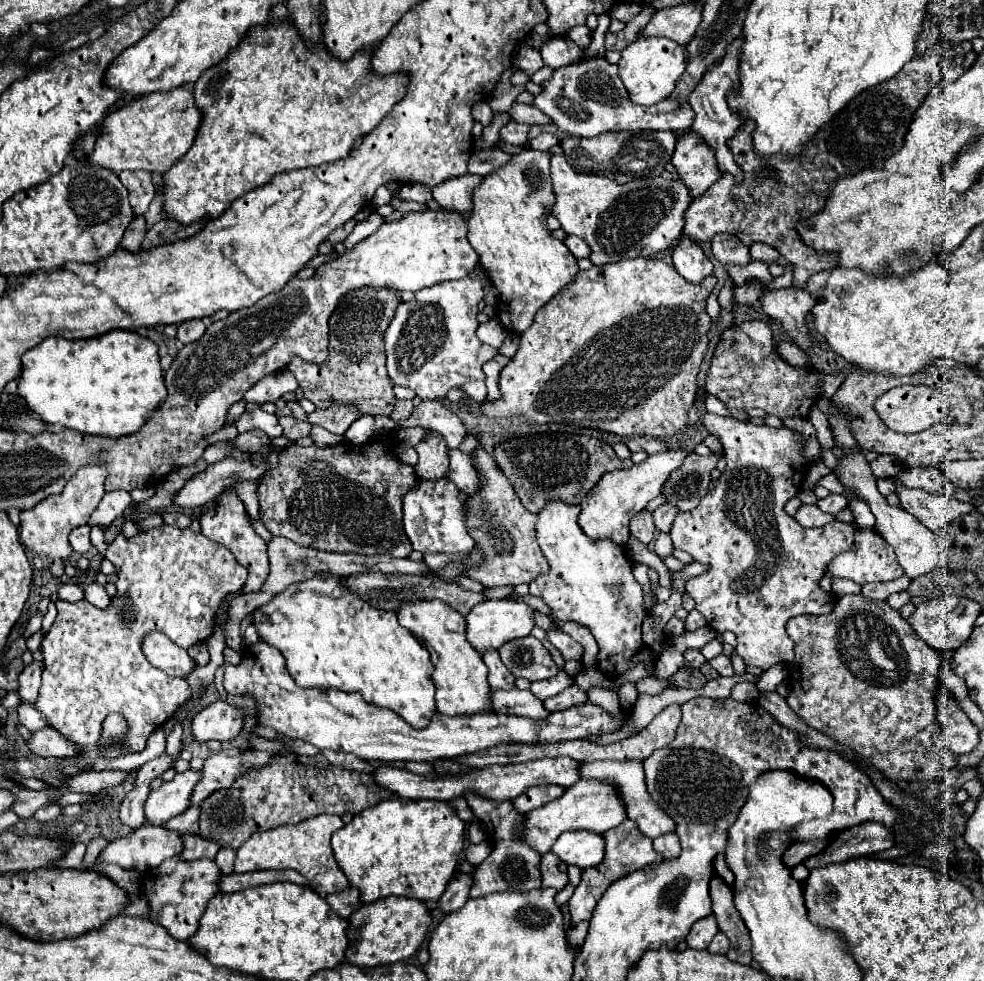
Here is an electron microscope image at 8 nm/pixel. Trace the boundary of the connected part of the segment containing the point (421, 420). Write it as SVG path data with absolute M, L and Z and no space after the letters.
M423 400L415 406L407 420L407 426L421 426L441 434L449 448L457 448L465 438L465 428L461 420L451 412L451 408L439 400Z

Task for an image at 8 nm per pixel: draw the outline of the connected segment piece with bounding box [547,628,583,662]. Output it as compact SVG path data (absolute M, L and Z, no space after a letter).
M557 628L547 630L547 640L563 654L565 660L583 662L583 650L581 650L581 646L575 640L571 640L567 634L563 634L561 630L557 630Z

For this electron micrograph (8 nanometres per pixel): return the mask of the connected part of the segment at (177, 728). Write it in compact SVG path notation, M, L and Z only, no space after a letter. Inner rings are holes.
M175 722L175 726L173 726L171 734L167 736L167 750L165 750L165 754L167 754L167 756L173 760L173 762L177 760L179 752L183 750L183 744L181 744L181 734L183 734L181 722Z

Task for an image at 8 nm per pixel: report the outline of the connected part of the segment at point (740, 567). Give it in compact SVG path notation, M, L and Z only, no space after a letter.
M709 412L701 416L701 422L709 434L721 440L727 470L723 470L721 478L711 480L705 498L693 512L689 512L689 516L677 516L673 522L673 546L709 566L705 574L687 580L685 592L695 600L695 608L705 616L709 626L719 632L731 630L737 636L735 650L747 666L769 670L775 664L793 660L793 642L785 632L789 618L799 614L829 614L835 608L835 598L821 590L819 580L825 576L827 564L837 554L851 550L857 528L839 520L823 526L823 530L805 528L783 510L785 504L797 496L807 472L807 460L801 456L801 438L797 432L785 426L753 426L751 422L739 422Z

